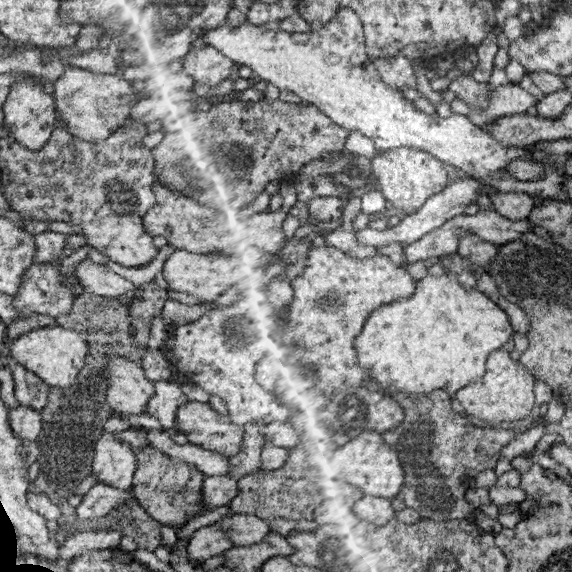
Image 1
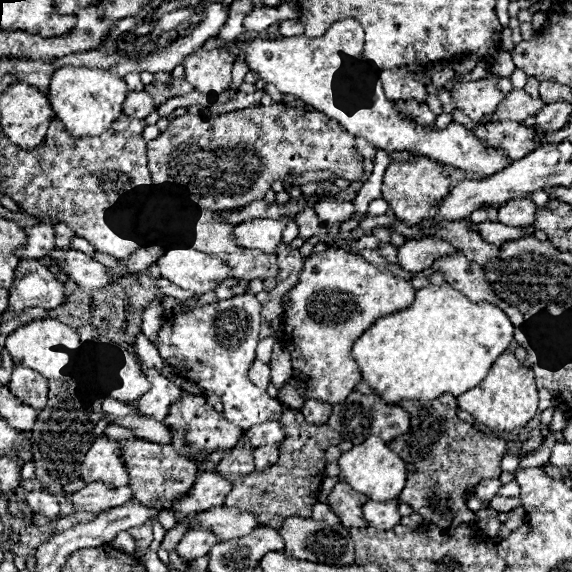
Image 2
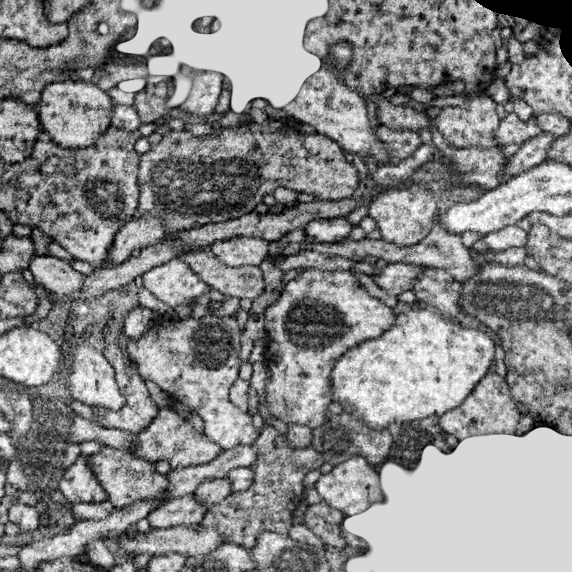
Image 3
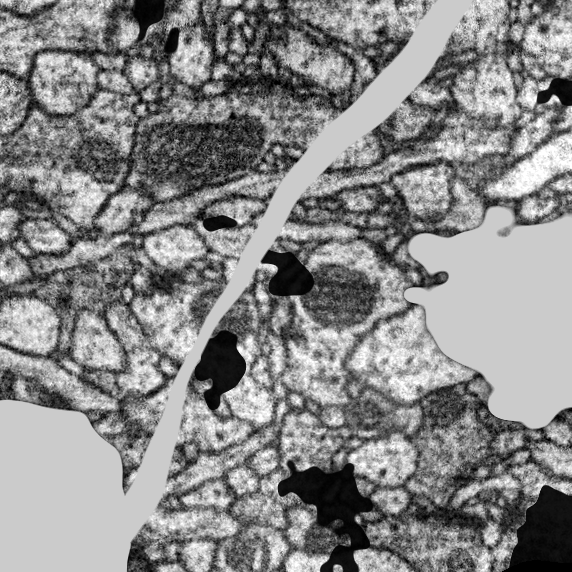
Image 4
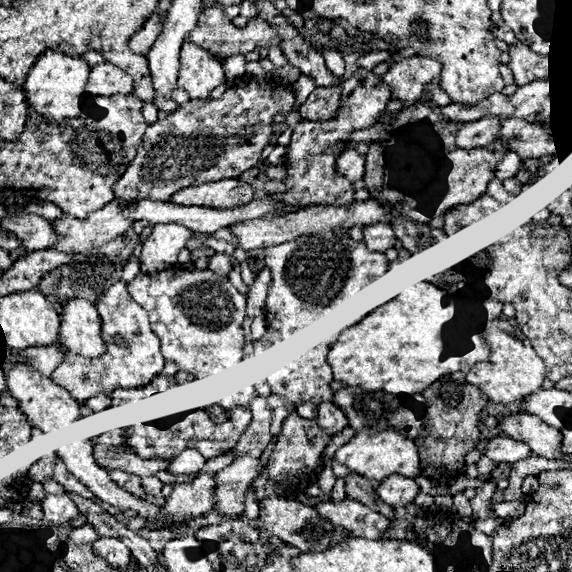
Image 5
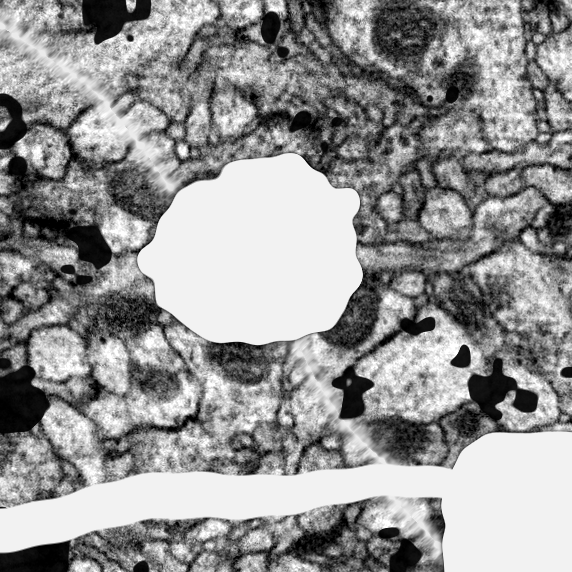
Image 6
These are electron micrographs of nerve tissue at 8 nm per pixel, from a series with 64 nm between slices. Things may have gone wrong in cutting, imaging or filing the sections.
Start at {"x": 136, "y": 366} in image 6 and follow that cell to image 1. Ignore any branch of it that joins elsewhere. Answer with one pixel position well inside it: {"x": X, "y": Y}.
{"x": 169, "y": 398}

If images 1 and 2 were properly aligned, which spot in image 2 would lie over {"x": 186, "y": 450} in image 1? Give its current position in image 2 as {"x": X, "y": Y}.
{"x": 183, "y": 444}

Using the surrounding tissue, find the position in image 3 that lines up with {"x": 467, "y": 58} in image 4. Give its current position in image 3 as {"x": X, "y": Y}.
{"x": 452, "y": 91}

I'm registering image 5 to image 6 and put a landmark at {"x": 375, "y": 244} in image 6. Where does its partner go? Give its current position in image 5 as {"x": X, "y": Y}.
{"x": 342, "y": 204}

